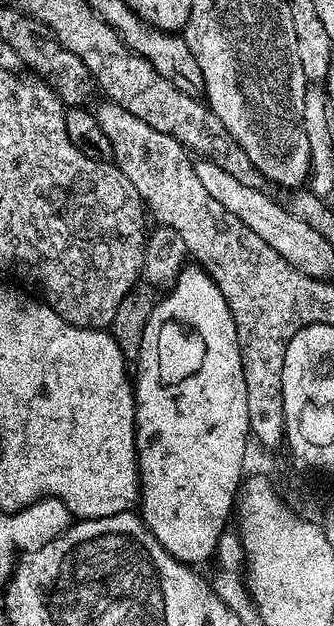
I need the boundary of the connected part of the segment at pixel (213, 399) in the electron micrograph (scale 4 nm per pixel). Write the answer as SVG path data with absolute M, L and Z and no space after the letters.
M190 262L178 273L178 281L165 293L166 296L155 303L152 318L148 318L148 326L144 326L144 342L138 351L136 367L138 377L132 380L134 389L134 448L138 451L138 483L140 485L140 515L146 529L160 542L160 546L172 558L181 564L199 566L209 561L218 547L218 539L225 531L226 518L235 509L236 491L244 479L242 459L246 456L246 440L251 439L248 422L248 400L244 390L244 372L240 362L240 346L236 338L236 322L232 322L232 314L228 310L228 302L224 302L224 294L212 282L212 278L203 268Z

